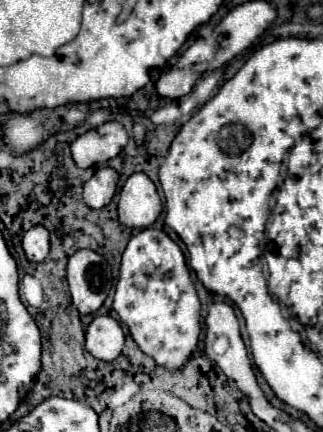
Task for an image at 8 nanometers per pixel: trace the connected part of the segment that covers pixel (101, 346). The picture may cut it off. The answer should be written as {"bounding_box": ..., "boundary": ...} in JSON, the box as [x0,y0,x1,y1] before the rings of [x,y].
{"bounding_box":[85,315,125,361],"boundary":[[[109,315],[95,317],[91,321],[91,325],[87,327],[85,337],[87,337],[87,345],[85,345],[87,351],[95,359],[101,359],[101,361],[117,359],[121,355],[121,349],[125,343],[121,325]]]}

